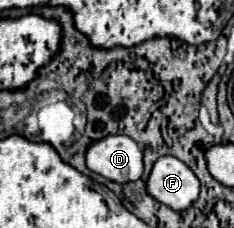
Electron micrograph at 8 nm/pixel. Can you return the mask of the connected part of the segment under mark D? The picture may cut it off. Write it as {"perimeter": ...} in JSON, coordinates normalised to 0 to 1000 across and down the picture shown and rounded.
{"perimeter":[[[457,596],[380,640],[372,737],[474,798],[577,798],[611,772],[611,658],[551,596]]]}

